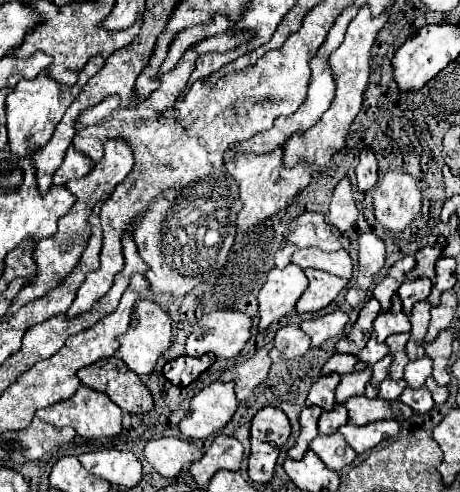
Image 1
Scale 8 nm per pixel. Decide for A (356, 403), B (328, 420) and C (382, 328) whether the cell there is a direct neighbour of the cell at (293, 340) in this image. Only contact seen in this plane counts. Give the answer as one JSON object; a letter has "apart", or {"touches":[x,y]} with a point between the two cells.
{"A":"apart","B":"apart","C":"apart"}

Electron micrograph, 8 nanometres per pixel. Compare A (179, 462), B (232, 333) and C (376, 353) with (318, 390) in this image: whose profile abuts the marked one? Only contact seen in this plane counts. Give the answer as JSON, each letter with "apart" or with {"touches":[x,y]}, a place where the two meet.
{"A":"apart","B":"apart","C":"apart"}

